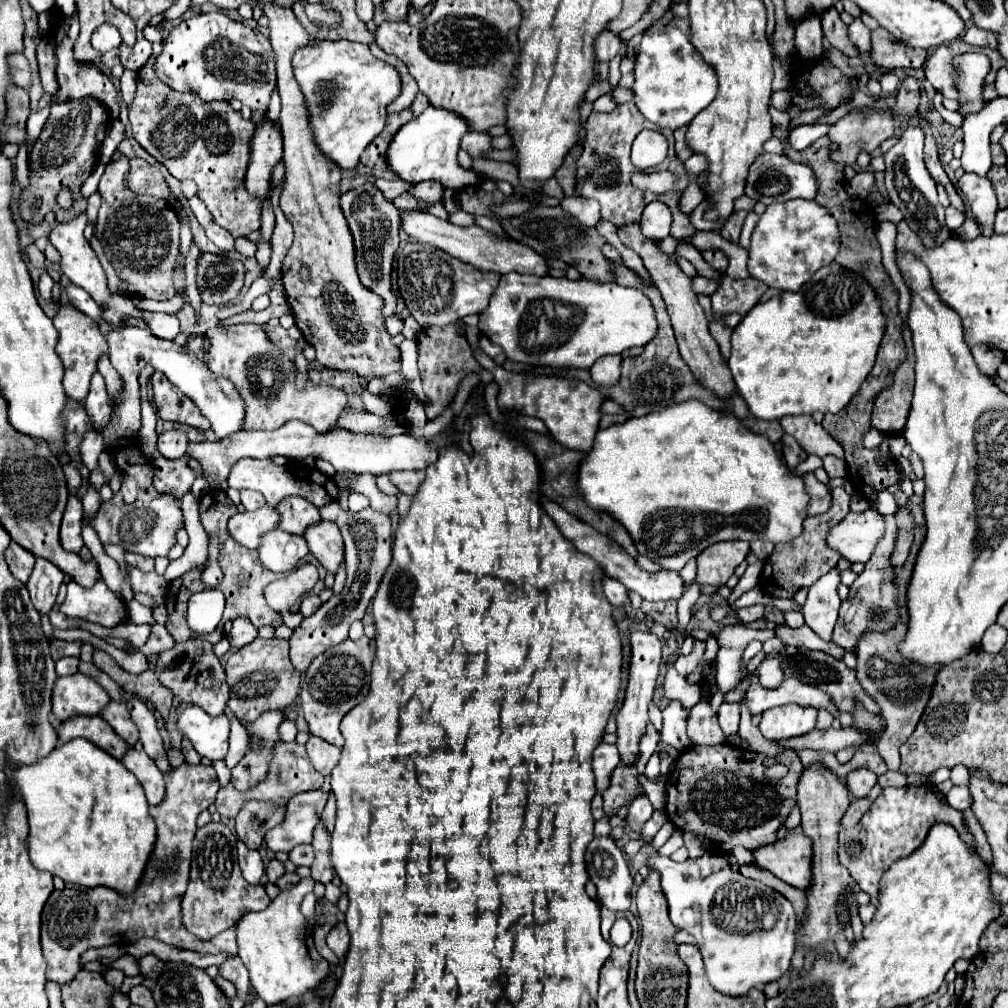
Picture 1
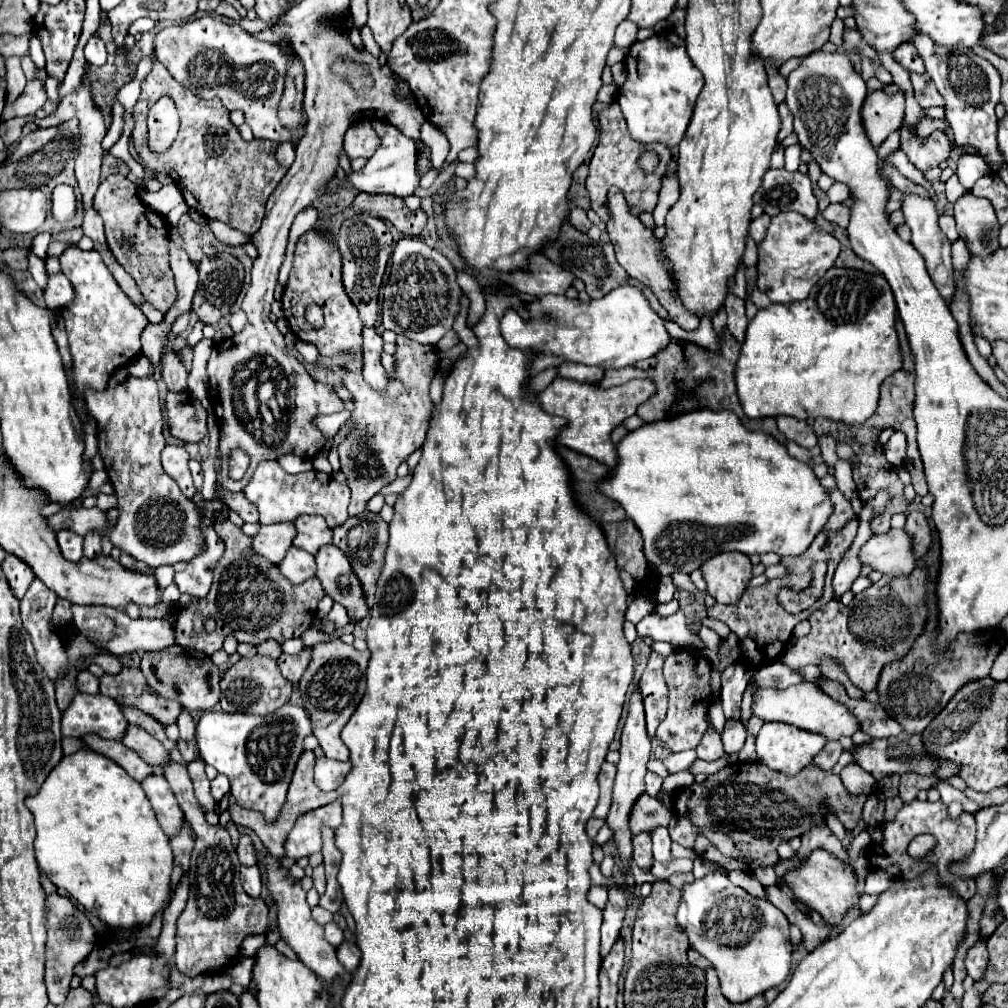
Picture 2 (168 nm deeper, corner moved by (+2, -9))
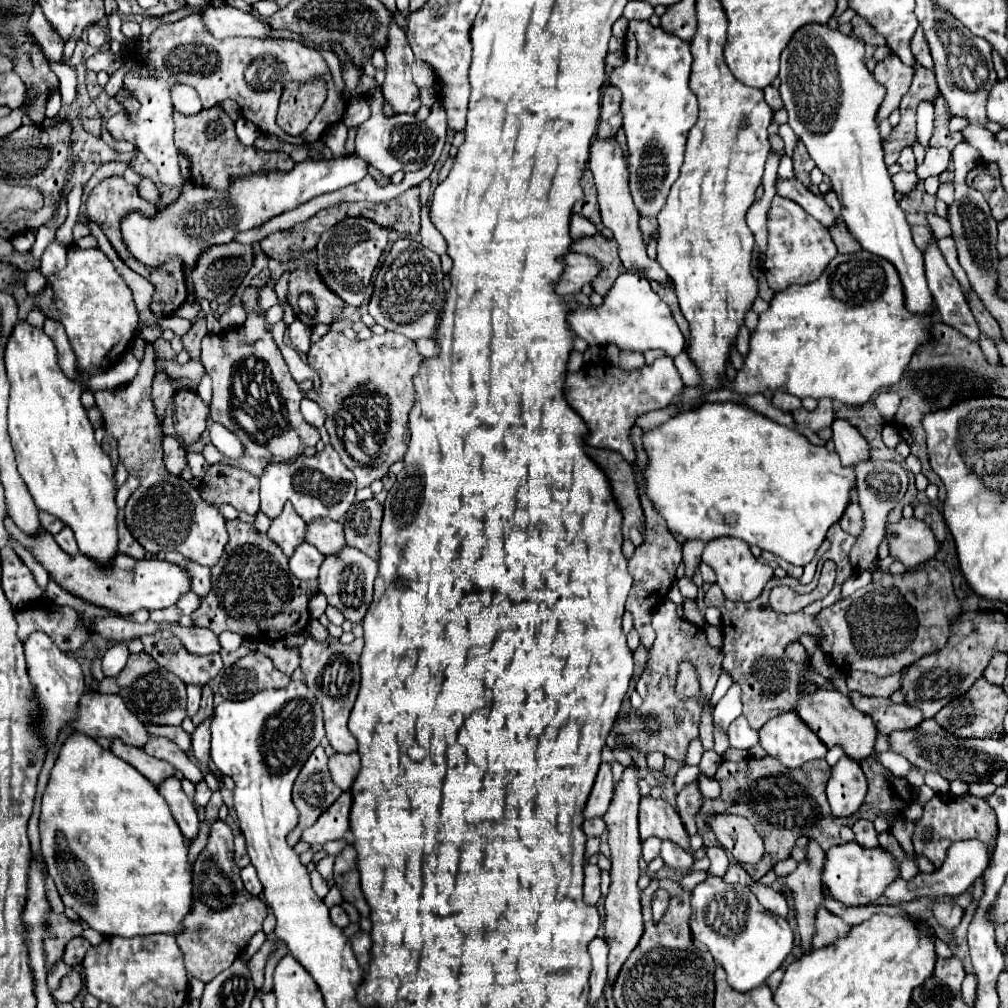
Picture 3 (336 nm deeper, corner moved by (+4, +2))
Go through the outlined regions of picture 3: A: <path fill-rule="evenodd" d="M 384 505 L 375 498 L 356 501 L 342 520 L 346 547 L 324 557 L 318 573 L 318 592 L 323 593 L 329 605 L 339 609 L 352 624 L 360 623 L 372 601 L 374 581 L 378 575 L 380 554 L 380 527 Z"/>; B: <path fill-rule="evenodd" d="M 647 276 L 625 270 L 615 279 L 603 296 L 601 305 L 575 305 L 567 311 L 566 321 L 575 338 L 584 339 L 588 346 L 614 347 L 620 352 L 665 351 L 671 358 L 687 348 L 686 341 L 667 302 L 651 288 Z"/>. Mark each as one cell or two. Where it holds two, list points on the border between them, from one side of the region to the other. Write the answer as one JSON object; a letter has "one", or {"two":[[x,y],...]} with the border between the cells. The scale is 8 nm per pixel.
{"A":{"two":[[346,546],[358,548],[377,562]]},"B":"one"}

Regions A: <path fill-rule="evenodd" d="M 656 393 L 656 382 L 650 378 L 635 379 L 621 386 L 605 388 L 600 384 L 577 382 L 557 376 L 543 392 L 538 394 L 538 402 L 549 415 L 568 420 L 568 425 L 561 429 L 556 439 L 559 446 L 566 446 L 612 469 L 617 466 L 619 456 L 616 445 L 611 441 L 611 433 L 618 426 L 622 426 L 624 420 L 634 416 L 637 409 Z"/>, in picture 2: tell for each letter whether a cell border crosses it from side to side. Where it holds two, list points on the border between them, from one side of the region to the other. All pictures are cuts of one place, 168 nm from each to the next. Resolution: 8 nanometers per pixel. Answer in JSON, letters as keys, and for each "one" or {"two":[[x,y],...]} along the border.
{"A":"one"}

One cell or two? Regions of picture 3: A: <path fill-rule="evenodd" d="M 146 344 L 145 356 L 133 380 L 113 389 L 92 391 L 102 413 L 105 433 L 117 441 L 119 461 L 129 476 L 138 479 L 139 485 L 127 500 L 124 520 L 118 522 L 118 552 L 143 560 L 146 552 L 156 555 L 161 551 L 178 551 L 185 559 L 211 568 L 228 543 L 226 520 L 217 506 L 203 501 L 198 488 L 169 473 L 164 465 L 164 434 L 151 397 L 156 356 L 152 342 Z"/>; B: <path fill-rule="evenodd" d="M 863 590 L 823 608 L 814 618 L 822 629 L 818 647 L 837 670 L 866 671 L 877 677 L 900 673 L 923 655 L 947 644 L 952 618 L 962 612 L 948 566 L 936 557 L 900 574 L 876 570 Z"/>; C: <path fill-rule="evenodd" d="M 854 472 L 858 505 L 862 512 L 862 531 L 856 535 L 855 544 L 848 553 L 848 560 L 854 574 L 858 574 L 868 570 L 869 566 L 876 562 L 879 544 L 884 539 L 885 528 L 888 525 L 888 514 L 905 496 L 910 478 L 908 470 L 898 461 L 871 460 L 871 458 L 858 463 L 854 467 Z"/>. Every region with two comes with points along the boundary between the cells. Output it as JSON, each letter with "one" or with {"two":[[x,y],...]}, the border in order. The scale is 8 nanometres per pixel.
{"A":{"two":[[124,520],[126,529],[145,552]]},"B":"one","C":"one"}

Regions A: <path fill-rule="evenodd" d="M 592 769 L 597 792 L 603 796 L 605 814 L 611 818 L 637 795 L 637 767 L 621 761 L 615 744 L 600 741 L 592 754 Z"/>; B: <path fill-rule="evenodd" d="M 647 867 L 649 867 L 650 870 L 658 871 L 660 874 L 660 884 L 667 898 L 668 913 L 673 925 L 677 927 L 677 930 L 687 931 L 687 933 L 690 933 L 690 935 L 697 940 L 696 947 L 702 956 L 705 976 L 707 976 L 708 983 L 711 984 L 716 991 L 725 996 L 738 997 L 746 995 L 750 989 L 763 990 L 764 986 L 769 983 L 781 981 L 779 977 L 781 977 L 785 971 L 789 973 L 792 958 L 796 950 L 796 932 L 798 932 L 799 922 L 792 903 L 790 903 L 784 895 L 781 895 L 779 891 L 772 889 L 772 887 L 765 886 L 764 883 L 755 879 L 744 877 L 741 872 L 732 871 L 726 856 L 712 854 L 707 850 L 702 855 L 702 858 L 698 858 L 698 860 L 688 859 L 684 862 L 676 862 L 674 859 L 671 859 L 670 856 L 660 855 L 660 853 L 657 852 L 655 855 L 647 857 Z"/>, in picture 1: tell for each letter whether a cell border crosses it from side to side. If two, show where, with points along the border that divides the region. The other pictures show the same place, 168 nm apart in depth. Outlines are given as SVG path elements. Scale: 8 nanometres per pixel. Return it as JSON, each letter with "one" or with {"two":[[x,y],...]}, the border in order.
{"A":{"two":[[621,761],[611,770],[607,778],[607,785],[602,793]]},"B":"one"}

